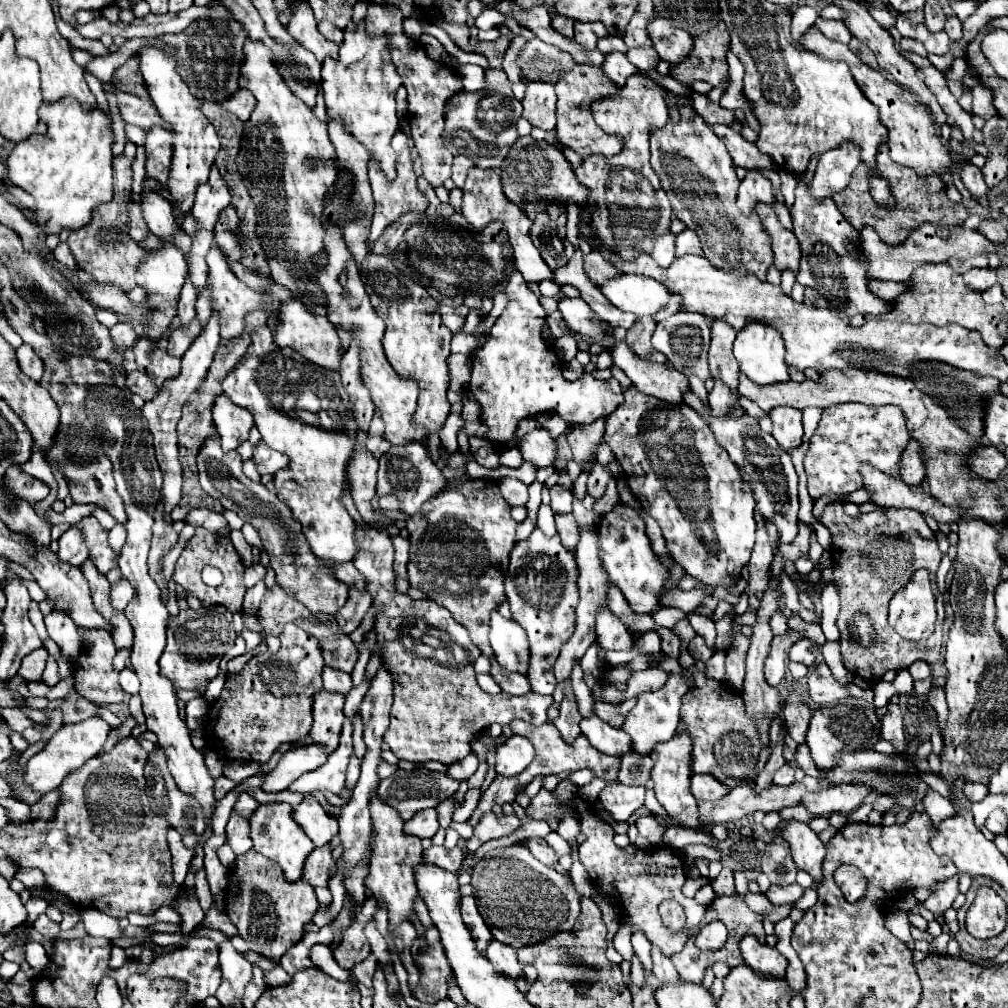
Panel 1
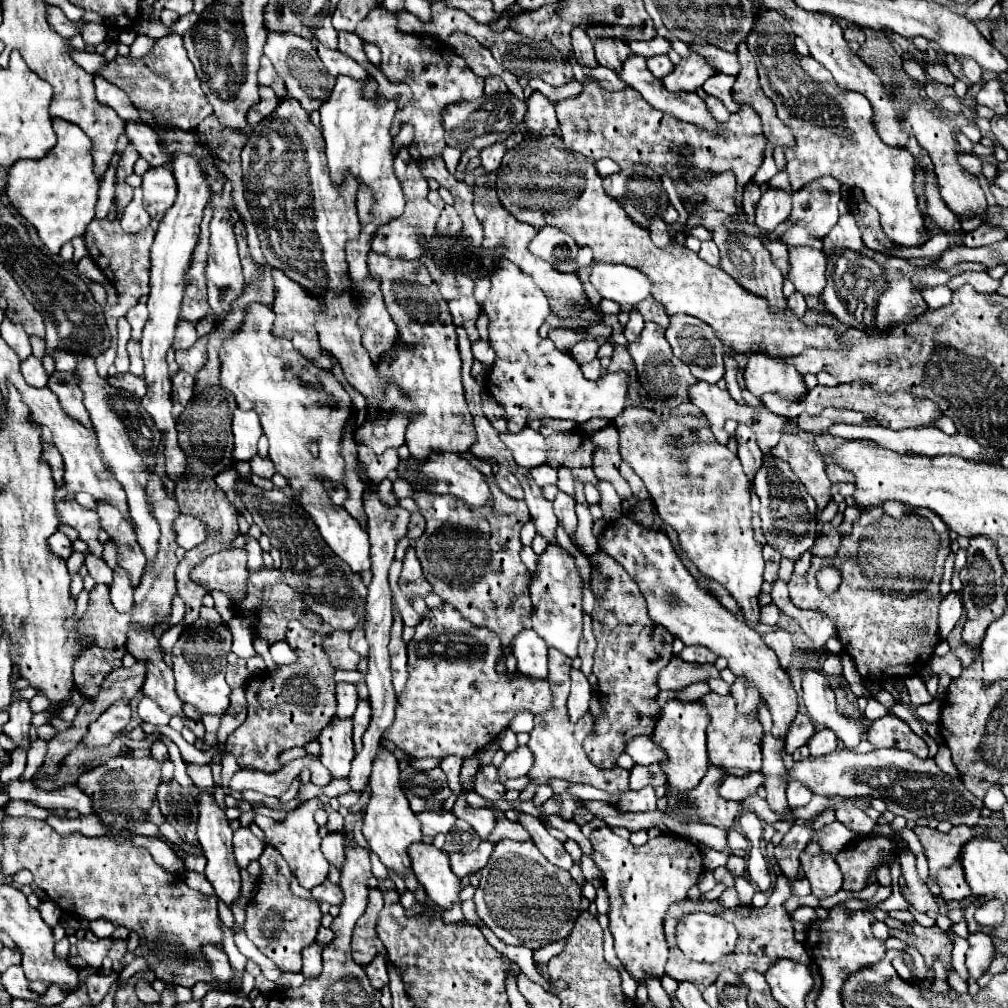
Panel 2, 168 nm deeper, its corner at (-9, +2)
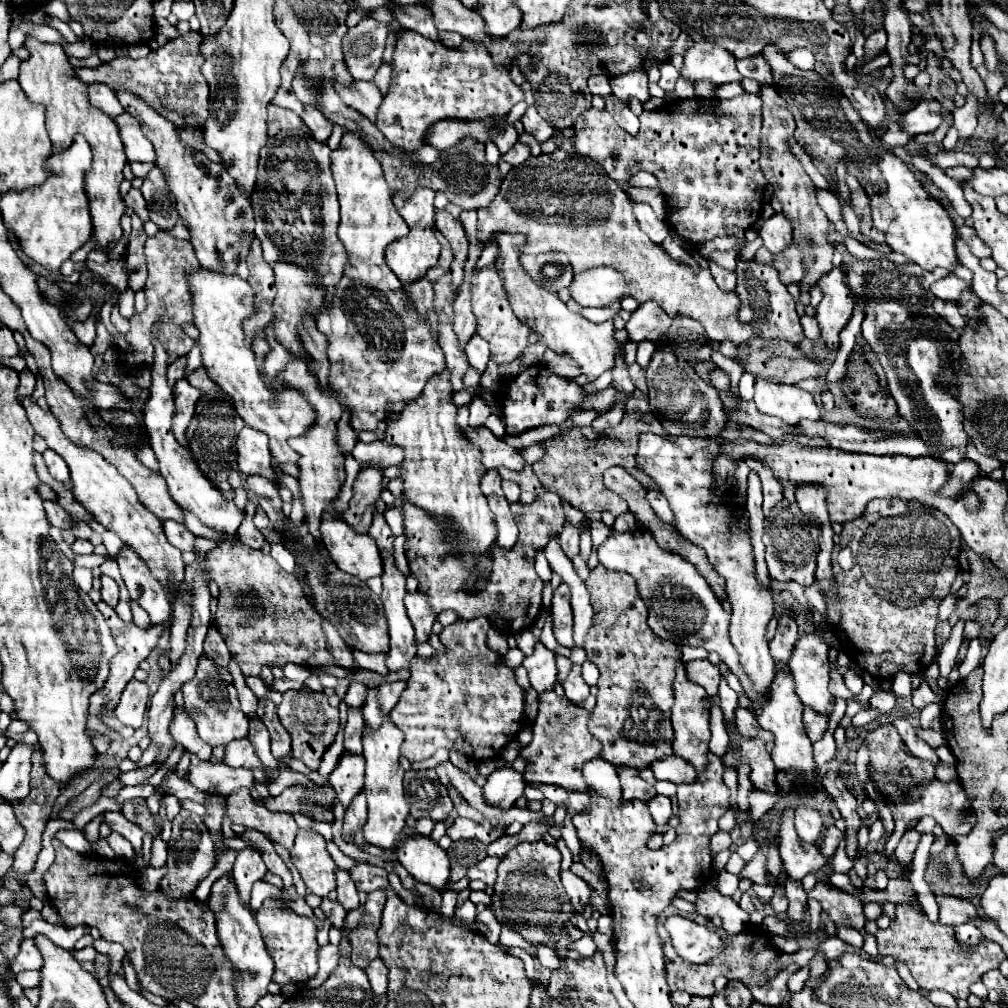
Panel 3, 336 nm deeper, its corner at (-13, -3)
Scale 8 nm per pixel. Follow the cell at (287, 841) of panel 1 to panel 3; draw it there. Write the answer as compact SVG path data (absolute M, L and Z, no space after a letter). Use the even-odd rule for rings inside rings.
M299 830L291 850L291 860L305 880L309 894L325 898L331 890L335 890L337 864L329 856L327 842L321 834L313 830Z

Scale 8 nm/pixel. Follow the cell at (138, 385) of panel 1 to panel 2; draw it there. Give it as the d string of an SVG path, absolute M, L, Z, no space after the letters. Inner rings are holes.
M117 373L113 377L107 377L107 381L109 381L111 387L125 389L125 391L129 391L131 395L135 395L139 399L143 395L147 395L147 383L145 383L145 379L133 375L133 373Z

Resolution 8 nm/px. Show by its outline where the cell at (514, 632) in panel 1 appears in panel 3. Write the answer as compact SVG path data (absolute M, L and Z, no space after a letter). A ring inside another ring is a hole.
M543 644L535 646L535 652L523 660L523 666L527 668L529 682L537 690L537 694L543 694L555 688L557 684L555 654L547 650Z

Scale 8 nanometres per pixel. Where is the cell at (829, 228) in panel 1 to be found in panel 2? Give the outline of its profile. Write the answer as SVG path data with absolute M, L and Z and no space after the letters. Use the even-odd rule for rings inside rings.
M851 213L841 215L837 225L827 233L827 237L823 237L823 253L827 255L827 285L823 289L821 303L841 323L857 329L887 329L893 321L907 321L907 311L913 311L911 319L915 319L917 315L927 311L923 297L919 295L919 291L915 291L917 287L921 285L933 287L939 281L947 283L951 277L963 273L965 269L987 271L987 267L979 263L961 263L949 271L939 271L933 267L913 269L905 259L879 255L863 245L861 229L857 227Z

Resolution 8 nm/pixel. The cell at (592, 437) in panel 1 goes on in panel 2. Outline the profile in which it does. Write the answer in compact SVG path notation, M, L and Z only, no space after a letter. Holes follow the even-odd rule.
M609 423L607 427L595 431L589 439L595 443L595 453L593 453L595 475L599 479L607 479L609 483L613 483L621 499L631 497L631 489L627 481L619 475L621 455L619 455L619 433L615 431L615 425Z

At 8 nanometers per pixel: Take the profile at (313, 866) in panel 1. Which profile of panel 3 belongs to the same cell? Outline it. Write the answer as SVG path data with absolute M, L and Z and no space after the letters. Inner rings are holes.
M323 898L321 902L321 910L323 914L327 916L327 920L335 926L335 928L343 928L343 922L345 922L345 916L347 912L343 910L343 906L337 902L337 900L329 900L329 898Z

